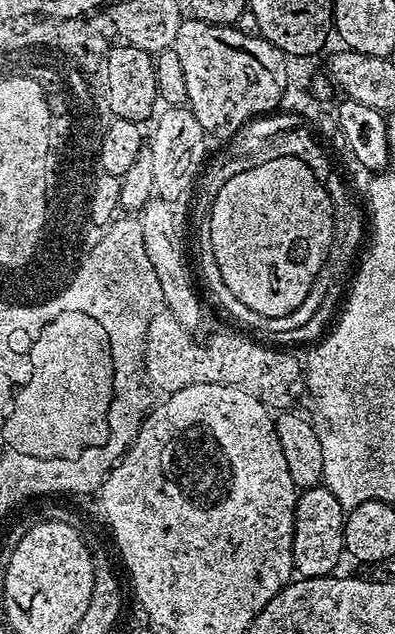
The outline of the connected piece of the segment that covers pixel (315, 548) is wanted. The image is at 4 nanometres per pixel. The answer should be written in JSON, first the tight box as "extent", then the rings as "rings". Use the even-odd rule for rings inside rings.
{"extent":[295,486,347,578],"rings":[[[326,486],[306,489],[299,497],[295,511],[295,567],[303,578],[329,576],[345,556],[347,517],[341,502]]]}

